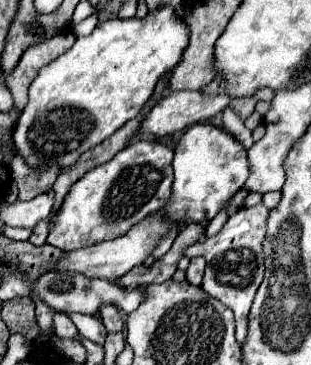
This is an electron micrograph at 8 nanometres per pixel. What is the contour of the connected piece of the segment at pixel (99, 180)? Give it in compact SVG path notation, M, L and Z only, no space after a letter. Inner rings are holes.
M136 140L128 144L110 162L96 166L70 188L62 208L50 224L46 242L64 252L72 252L126 234L136 222L168 202L172 158L174 150L160 142Z

